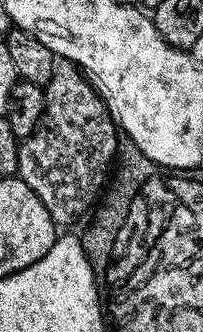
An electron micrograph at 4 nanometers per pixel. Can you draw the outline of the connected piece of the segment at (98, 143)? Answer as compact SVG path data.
M56 59L53 78L49 78L49 82L43 88L43 97L43 117L40 118L33 134L24 136L21 140L17 175L25 182L25 186L29 186L29 190L33 190L33 194L37 194L37 198L41 198L45 210L49 210L56 225L63 226L73 223L82 212L90 213L93 205L100 199L101 189L108 179L109 169L115 159L115 147L119 136L111 111L91 85L90 79L80 74L70 60Z

